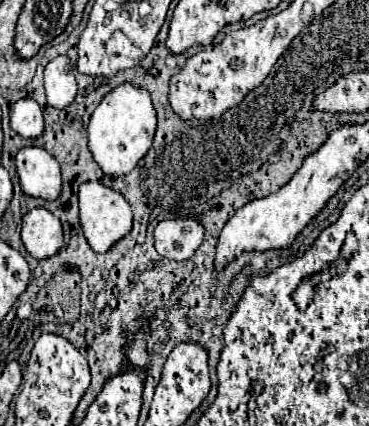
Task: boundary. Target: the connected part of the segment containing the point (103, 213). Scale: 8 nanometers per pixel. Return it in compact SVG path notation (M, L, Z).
M88 181L88 183L80 185L78 197L80 197L80 225L82 225L84 237L86 237L88 245L92 247L92 251L106 253L112 245L116 245L122 237L126 237L130 233L132 211L130 211L128 201L124 201L124 197L120 197L120 193L102 185L100 181Z

